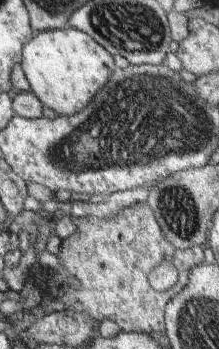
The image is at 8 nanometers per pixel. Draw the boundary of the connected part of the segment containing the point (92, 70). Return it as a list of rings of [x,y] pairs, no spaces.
[[[74,27],[47,30],[23,46],[22,70],[41,103],[60,116],[75,116],[91,104],[117,69],[115,58],[95,38]]]

